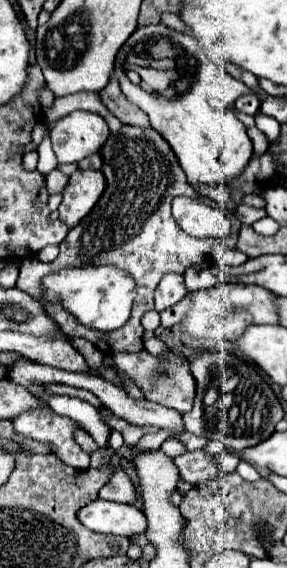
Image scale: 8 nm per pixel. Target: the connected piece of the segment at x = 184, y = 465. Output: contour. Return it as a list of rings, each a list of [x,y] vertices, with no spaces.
[[[205,450],[185,452],[185,454],[177,456],[173,462],[179,468],[181,480],[185,480],[185,482],[189,482],[193,486],[219,476],[219,470],[217,470],[213,458]]]

